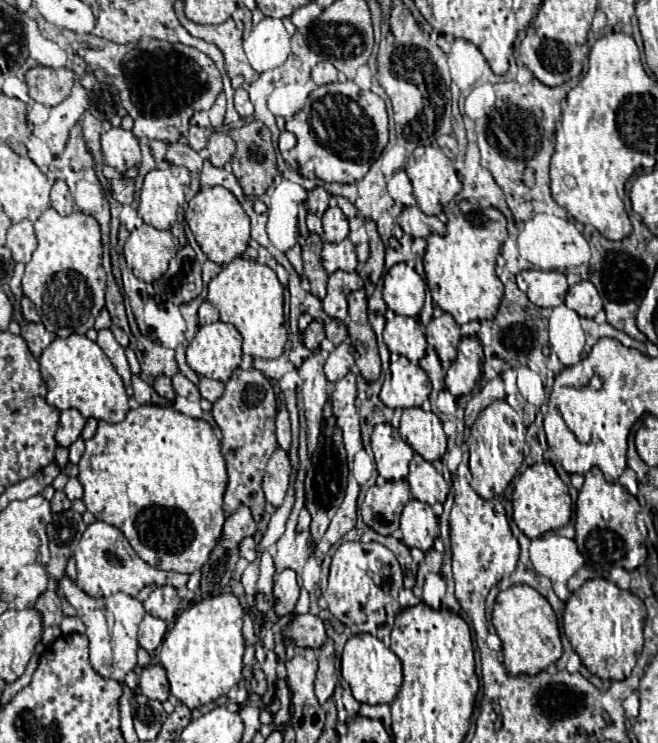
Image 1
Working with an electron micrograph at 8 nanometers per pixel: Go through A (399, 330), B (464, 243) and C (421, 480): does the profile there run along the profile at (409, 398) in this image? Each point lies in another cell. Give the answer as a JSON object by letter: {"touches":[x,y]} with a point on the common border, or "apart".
{"A":{"touches":[405,357]},"B":"apart","C":"apart"}

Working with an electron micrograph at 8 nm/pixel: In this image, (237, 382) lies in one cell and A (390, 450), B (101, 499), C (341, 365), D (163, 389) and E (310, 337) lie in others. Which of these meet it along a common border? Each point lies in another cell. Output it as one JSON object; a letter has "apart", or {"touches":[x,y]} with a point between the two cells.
{"A":"apart","B":{"touches":[226,477]},"C":"apart","D":"apart","E":"apart"}

